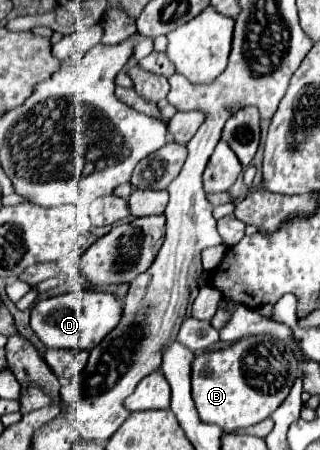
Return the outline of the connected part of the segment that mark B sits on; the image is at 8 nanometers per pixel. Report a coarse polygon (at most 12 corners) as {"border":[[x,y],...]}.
{"border":[[271,335],[191,363],[199,419],[223,433],[281,405],[299,367]]}

